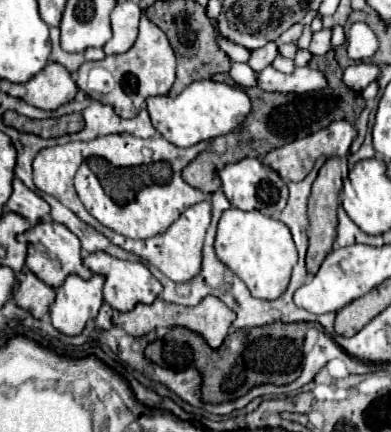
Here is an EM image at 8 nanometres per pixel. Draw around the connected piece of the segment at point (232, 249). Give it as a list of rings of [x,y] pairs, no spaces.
[[[236,207],[224,211],[214,247],[218,259],[228,265],[250,289],[252,297],[258,299],[278,299],[286,291],[290,271],[298,261],[290,229],[282,221],[262,215],[262,211],[242,211]]]

